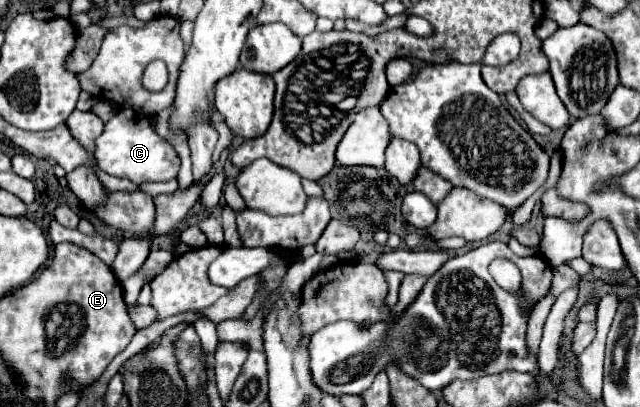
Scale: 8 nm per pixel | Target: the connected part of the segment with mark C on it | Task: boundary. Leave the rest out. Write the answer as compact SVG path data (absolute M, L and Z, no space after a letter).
M121 109L117 115L113 115L107 123L103 133L95 141L95 151L93 151L97 165L115 177L127 177L129 181L141 185L147 181L169 181L175 179L181 167L181 159L175 153L175 149L163 141L151 121L147 117L141 117L133 113L131 109Z

